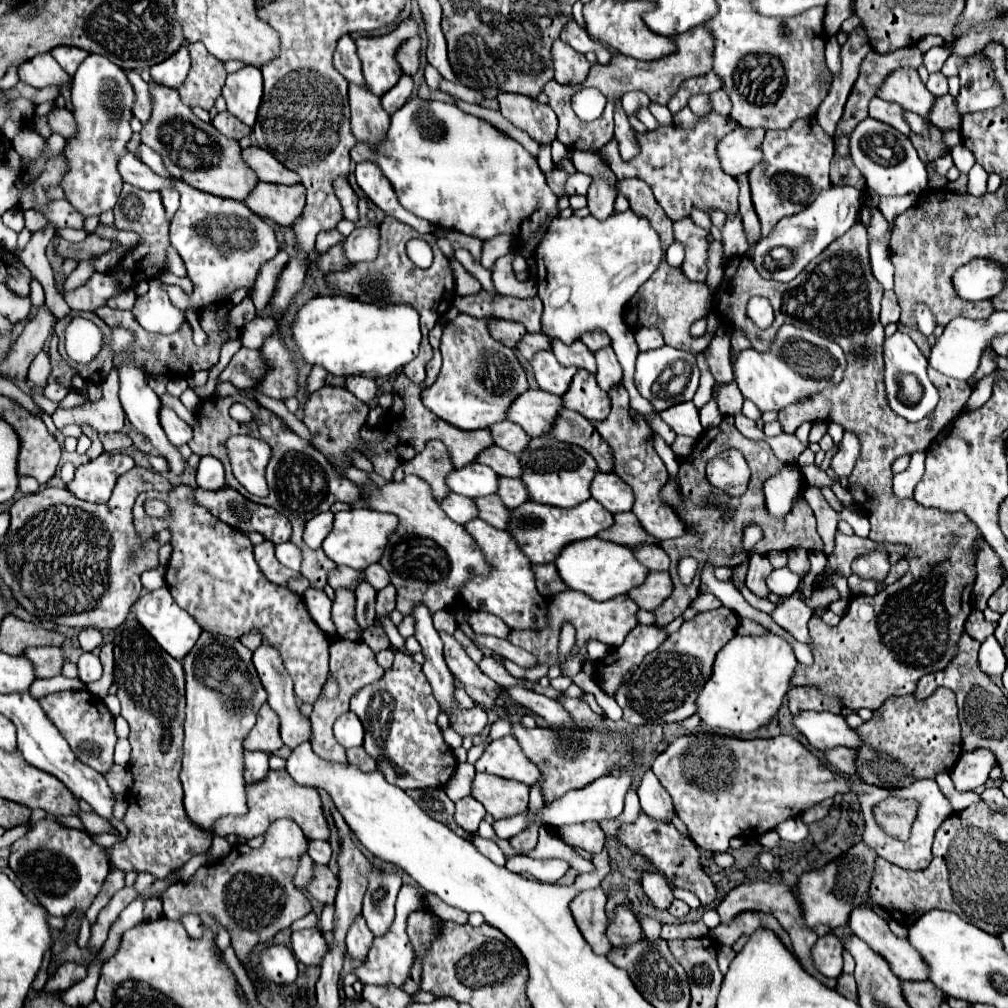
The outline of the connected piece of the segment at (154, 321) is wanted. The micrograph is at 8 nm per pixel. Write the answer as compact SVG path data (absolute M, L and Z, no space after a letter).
M159 280L149 282L149 292L143 296L137 296L131 312L137 318L137 322L149 332L171 334L179 330L179 326L185 322L185 312L177 310L171 304Z

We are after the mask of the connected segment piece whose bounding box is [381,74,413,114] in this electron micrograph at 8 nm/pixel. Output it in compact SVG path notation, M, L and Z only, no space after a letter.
M403 74L399 78L399 82L387 94L383 94L383 98L381 98L383 108L389 114L393 114L395 110L399 110L411 98L411 94L413 94L413 78L407 76L407 74Z

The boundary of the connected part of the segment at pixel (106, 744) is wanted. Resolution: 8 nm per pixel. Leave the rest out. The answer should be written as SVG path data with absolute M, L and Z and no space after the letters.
M87 690L55 692L39 698L39 704L45 716L55 724L55 728L69 742L71 750L83 764L91 766L93 770L99 770L101 774L109 772L109 768L113 766L113 748L117 742L117 734L115 734L113 716L107 710L107 706L101 702L101 698L97 698Z

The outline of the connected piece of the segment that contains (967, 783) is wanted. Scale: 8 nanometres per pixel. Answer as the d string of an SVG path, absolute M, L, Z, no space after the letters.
M989 750L963 752L959 764L955 764L950 774L955 790L967 792L967 790L975 790L977 786L983 786L995 764L997 764L995 756Z

